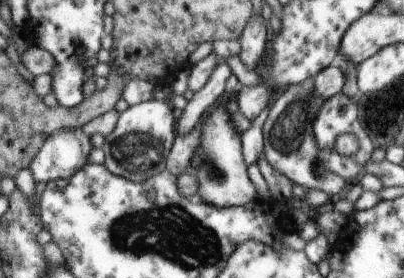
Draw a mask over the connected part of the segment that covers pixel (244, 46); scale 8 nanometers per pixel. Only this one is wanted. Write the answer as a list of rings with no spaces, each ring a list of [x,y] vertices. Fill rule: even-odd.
[[[252,16],[238,38],[240,61],[246,69],[256,70],[265,53],[265,45],[267,44],[266,28],[262,17]]]

